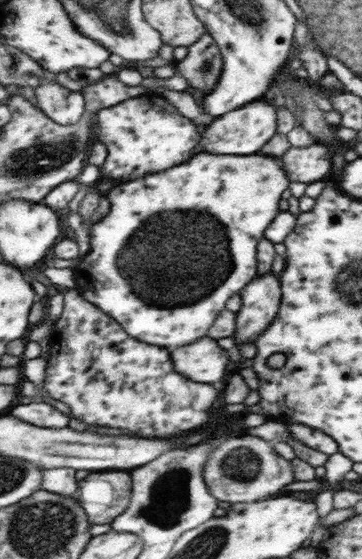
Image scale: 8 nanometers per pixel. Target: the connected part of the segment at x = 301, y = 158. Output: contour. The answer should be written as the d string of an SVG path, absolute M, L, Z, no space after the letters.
M320 142L306 147L292 146L278 160L282 168L288 168L288 176L292 176L292 182L310 184L330 172L330 152Z

